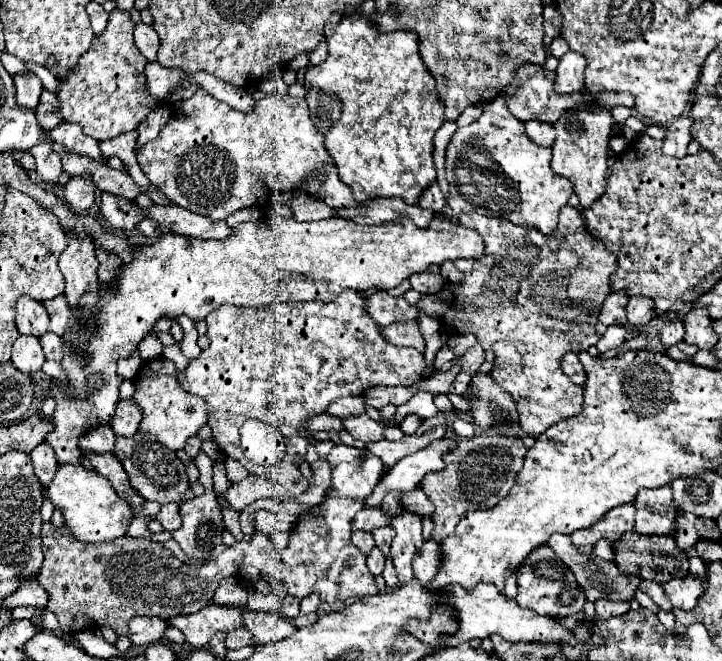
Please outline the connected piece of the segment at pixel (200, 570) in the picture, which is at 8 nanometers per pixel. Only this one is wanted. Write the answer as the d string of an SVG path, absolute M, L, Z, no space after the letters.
M49 523L43 525L41 533L41 551L43 551L43 567L37 573L39 585L47 591L49 601L45 609L57 615L61 631L75 635L81 631L91 629L93 625L109 625L117 635L127 635L127 621L135 615L147 615L147 617L159 617L163 621L169 621L177 615L191 615L207 605L213 603L215 589L219 587L219 581L225 577L233 577L243 581L249 589L257 581L265 581L269 585L281 585L281 555L273 547L271 537L263 535L261 531L255 531L251 535L251 541L235 543L231 547L217 545L211 551L211 559L201 565L187 565L171 555L171 551L163 549L161 543L155 543L151 539L135 539L135 537L119 537L115 541L105 543L81 543L67 533L65 527L51 529Z

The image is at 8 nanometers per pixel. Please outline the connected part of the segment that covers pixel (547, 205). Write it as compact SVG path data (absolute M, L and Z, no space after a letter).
M495 97L495 101L487 103L483 109L483 115L471 123L469 127L457 129L457 133L451 137L451 143L447 147L447 161L445 161L445 171L447 171L447 181L449 181L449 205L453 209L453 217L457 213L479 213L487 217L499 217L507 219L515 225L523 227L533 227L545 237L551 237L557 229L557 215L563 205L567 205L569 197L573 195L573 185L553 173L549 167L551 161L551 149L549 147L539 147L529 137L525 135L523 123L511 115L511 111L505 105L503 97Z

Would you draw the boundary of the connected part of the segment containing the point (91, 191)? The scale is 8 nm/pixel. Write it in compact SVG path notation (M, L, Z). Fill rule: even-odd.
M77 177L63 187L63 199L67 201L71 211L83 213L95 201L95 185L91 185L91 181L83 181L83 177Z

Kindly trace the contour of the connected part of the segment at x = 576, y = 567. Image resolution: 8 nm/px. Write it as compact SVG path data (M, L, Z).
M575 553L575 559L567 559L563 563L575 573L589 601L597 601L599 597L613 597L613 601L629 601L633 599L633 591L641 583L641 577L621 573L613 561L603 561L595 553Z

